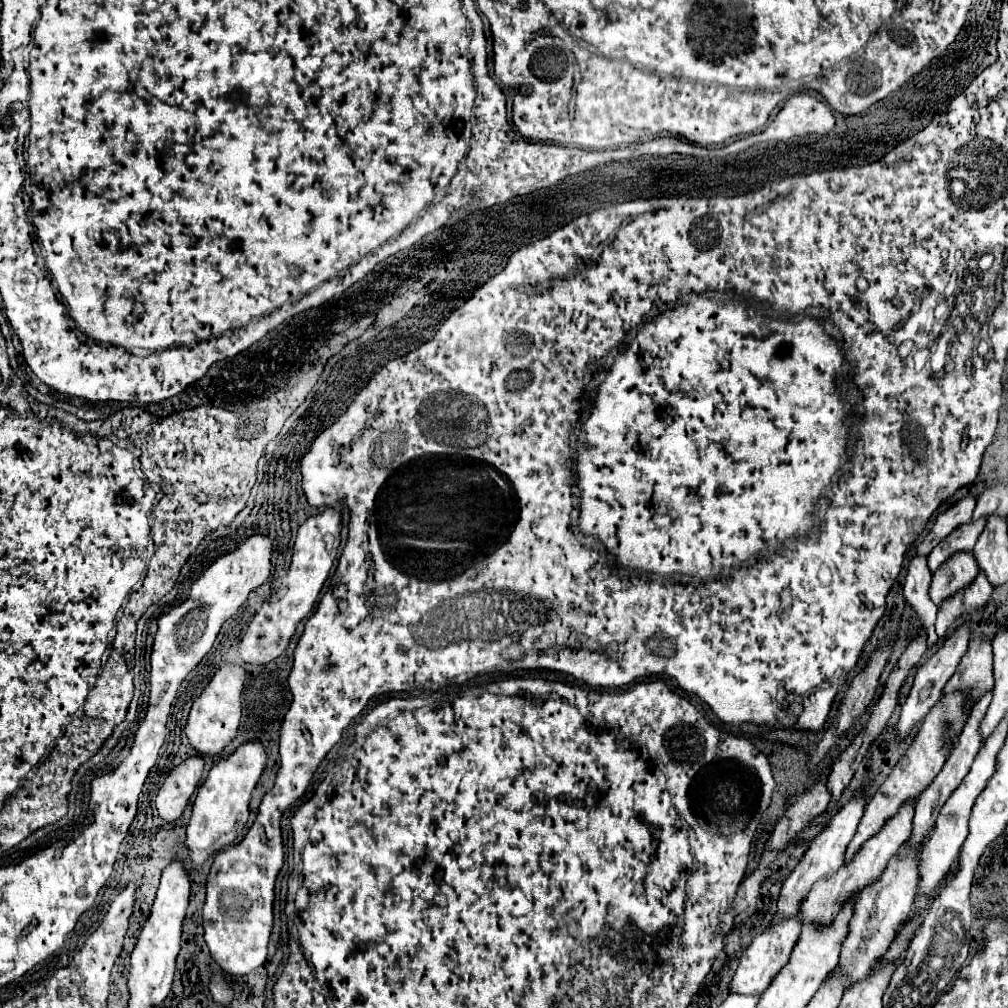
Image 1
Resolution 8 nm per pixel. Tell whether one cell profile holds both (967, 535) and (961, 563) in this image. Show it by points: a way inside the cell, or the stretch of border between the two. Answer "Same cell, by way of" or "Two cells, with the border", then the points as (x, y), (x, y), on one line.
Two cells, with the border (933, 573), (936, 572), (936, 570), (938, 570), (938, 568), (940, 568), (942, 564), (945, 564), (952, 556), (955, 556), (960, 552), (973, 552)

